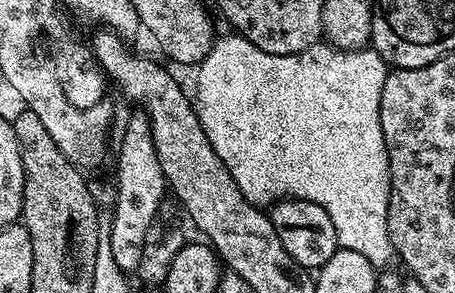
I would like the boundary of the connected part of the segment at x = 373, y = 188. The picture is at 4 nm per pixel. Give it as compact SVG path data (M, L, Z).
M228 32L225 38L215 39L212 51L210 51L201 62L195 67L196 73L196 94L194 93L194 105L196 115L200 117L202 128L222 164L234 176L242 196L246 196L248 202L252 202L261 208L271 207L273 204L286 198L301 198L310 200L333 216L340 214L360 214L360 234L368 238L366 254L371 259L372 265L376 268L383 267L389 257L393 257L392 241L388 235L388 149L382 132L382 120L380 119L380 101L382 100L382 84L389 72L389 65L378 56L378 52L371 48L363 50L337 50L331 44L317 44L306 48L297 54L278 56L270 52L262 52L250 40L235 32Z

